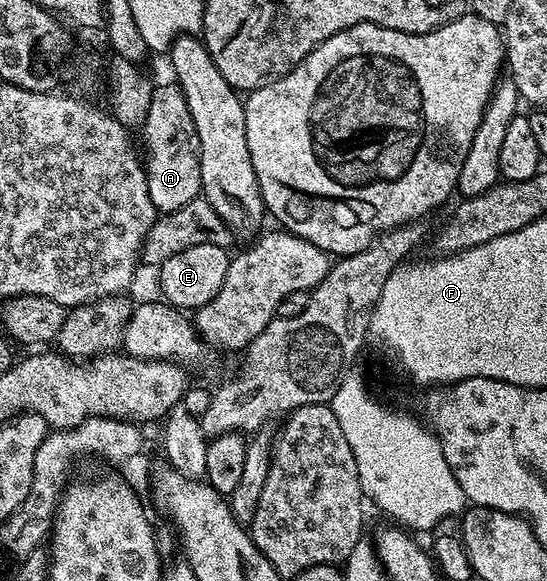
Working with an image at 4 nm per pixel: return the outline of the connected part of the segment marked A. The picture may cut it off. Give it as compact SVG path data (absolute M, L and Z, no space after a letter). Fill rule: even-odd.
M177 83L158 84L151 98L147 120L140 127L142 140L146 143L144 148L144 167L146 169L146 181L148 182L148 194L152 198L152 206L162 214L180 210L192 198L200 195L202 179L200 178L200 138L196 134L196 122L192 122L192 114L188 110L188 102L184 98L182 89Z

